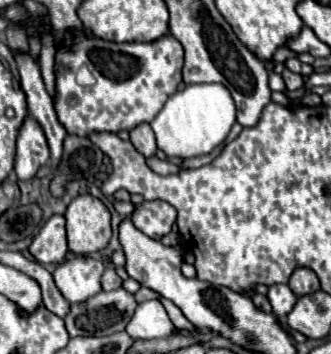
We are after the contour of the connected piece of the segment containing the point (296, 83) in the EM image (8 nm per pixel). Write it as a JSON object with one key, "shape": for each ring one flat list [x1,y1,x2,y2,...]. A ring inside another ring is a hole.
{"shape":[[284,68,282,72,282,78,284,78,284,84,286,84,286,88,288,88,290,92,296,92,296,90,300,90,300,88,304,86,304,80,302,80,302,76,300,76,300,74,294,74,294,72,290,72,288,68]]}

